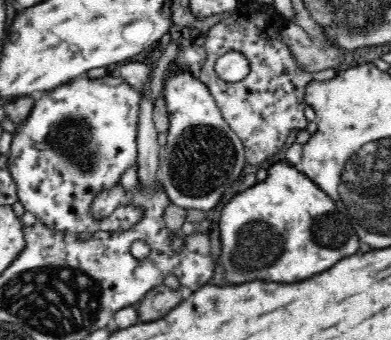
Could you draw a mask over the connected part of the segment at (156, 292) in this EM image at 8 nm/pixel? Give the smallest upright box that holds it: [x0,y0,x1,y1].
[138,284,191,323]

